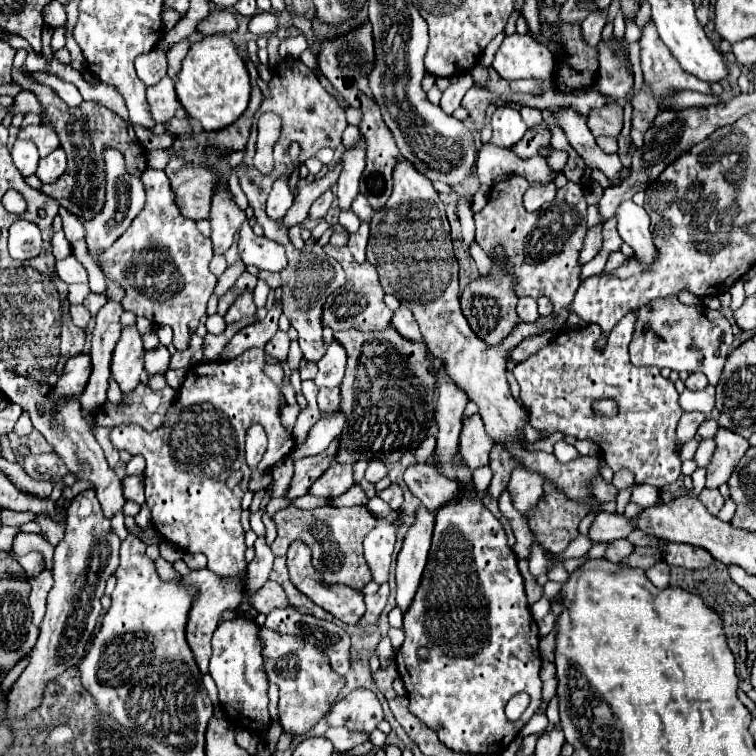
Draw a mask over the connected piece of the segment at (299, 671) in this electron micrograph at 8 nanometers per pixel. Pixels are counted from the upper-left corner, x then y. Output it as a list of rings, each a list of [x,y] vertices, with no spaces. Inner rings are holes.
[[[265,627],[261,631],[261,637],[265,639],[263,657],[265,657],[267,677],[271,683],[275,683],[279,687],[281,725],[285,729],[293,731],[295,735],[305,735],[307,731],[313,729],[313,725],[325,713],[329,713],[331,703],[335,701],[337,693],[345,685],[345,677],[337,675],[331,669],[329,659],[323,653],[319,653],[319,649],[307,647],[307,643],[303,643],[303,639],[295,639],[291,635],[279,635]]]

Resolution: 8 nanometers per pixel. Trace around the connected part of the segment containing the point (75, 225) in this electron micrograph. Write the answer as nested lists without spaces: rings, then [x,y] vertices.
[[[59,207],[59,215],[63,219],[63,233],[67,237],[67,241],[77,241],[77,239],[83,239],[85,237],[85,231],[83,231],[83,225],[79,223],[79,217],[73,215],[71,211],[67,211],[65,207]]]

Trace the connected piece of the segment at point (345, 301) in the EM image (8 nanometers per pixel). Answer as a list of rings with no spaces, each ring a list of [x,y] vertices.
[[[325,245],[325,251],[331,251],[331,257],[337,259],[341,263],[341,267],[347,273],[347,283],[343,287],[339,287],[333,293],[333,299],[327,301],[323,305],[323,327],[331,327],[333,331],[343,331],[343,329],[371,329],[371,327],[387,327],[391,323],[391,315],[393,311],[383,303],[383,287],[377,275],[377,269],[365,261],[365,263],[357,263],[351,255],[351,251],[347,247],[331,247]]]

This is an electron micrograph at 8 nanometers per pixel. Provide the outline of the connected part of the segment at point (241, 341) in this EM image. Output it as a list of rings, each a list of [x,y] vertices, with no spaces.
[[[272,307],[267,312],[267,319],[247,325],[243,329],[239,329],[233,339],[227,343],[227,359],[239,357],[243,351],[259,347],[263,349],[267,345],[267,341],[275,335],[278,330],[278,321],[282,314],[282,310],[277,307]]]

